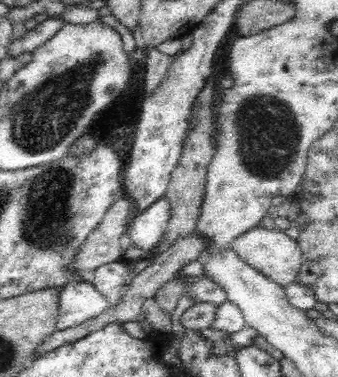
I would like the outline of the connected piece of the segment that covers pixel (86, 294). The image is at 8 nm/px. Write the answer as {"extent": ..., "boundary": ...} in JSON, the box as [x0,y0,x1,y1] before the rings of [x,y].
{"extent":[57,281,109,330],"boundary":[[[72,281],[59,290],[57,330],[78,326],[109,307],[105,296],[88,281]]]}

